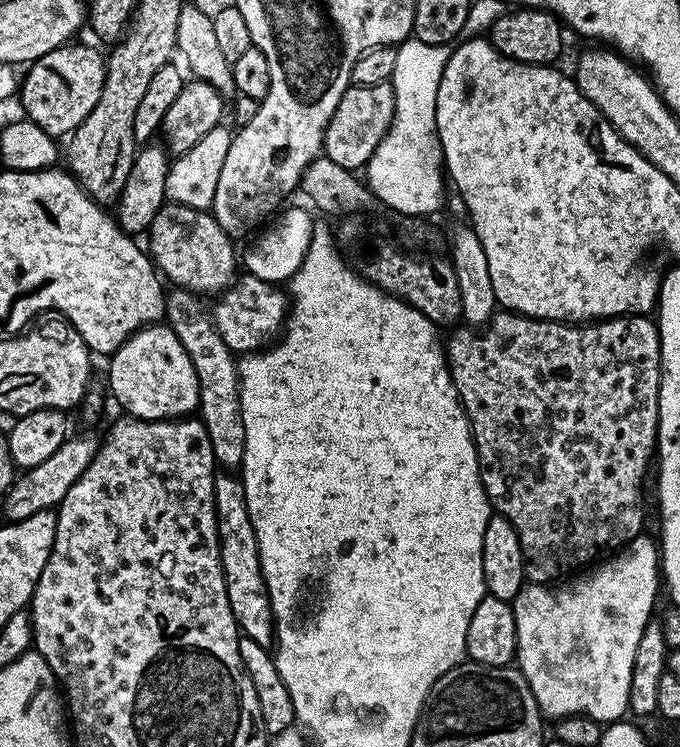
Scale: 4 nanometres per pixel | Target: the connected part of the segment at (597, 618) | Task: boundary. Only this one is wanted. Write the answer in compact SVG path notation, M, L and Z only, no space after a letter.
M648 534L638 535L615 554L576 575L553 584L525 583L524 589L512 599L510 603L516 623L515 663L538 702L541 716L552 722L565 716L588 716L607 726L623 721L629 715L634 653L642 639L642 630L653 619L656 591L662 588L657 541L653 537L651 540Z

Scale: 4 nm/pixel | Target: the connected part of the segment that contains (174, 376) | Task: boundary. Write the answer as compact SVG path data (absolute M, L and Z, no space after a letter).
M157 322L134 333L117 352L112 353L107 364L107 391L110 396L112 391L113 398L124 407L127 415L137 416L139 420L175 420L191 417L200 407L198 374L194 374L194 362L190 362L190 354L182 350L178 334L174 334L174 330L163 323Z

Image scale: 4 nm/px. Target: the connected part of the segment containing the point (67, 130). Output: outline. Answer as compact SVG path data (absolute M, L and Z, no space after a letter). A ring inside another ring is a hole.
M69 43L62 48L42 54L42 58L27 65L18 84L18 101L24 107L23 115L33 120L46 134L57 138L67 137L98 106L106 78L106 60L84 44ZM65 135L65 136L64 136ZM64 136L64 137L63 137Z

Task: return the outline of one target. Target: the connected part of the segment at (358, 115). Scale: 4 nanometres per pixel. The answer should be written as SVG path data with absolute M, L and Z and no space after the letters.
M391 83L349 86L324 130L323 155L328 156L330 162L338 162L338 166L343 168L363 169L374 154L378 142L382 142L392 122L393 110L394 90Z

